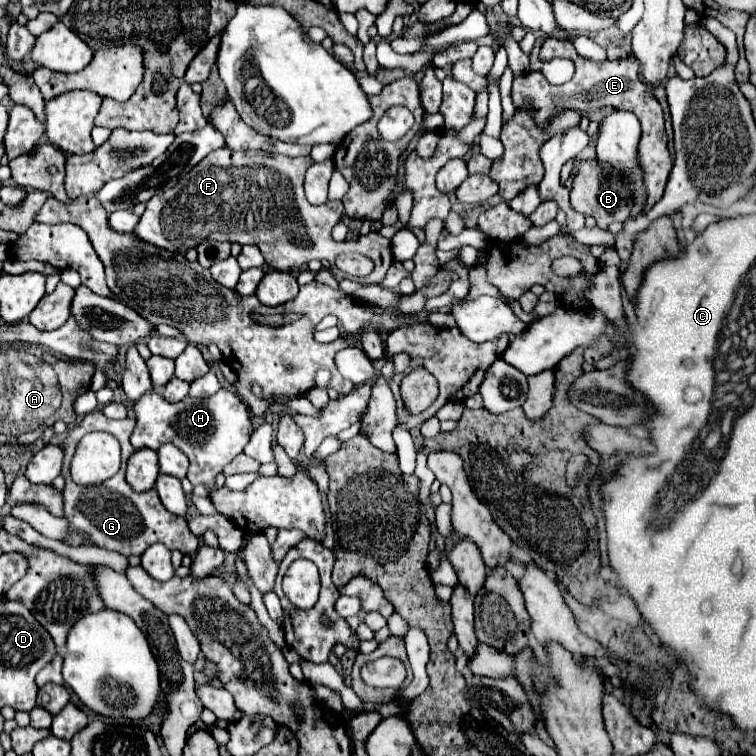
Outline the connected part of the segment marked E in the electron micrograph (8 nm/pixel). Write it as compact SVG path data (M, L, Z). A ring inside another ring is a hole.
M546 38L542 48L540 48L540 60L548 62L552 58L568 58L574 62L574 78L566 84L552 86L542 72L528 72L520 78L514 78L512 86L512 100L516 106L522 106L526 100L532 102L532 106L538 110L538 122L546 122L546 118L552 116L552 112L558 112L562 108L572 108L572 110L590 110L590 108L622 108L630 110L638 116L642 124L642 138L638 144L638 164L642 170L642 180L646 186L648 194L648 204L654 204L662 198L670 168L672 168L672 156L668 150L668 136L664 128L664 112L660 102L654 98L652 90L648 88L646 82L640 80L640 62L634 56L622 58L622 60L586 60L580 54L576 54L574 46L570 46L568 40L556 40L556 38Z

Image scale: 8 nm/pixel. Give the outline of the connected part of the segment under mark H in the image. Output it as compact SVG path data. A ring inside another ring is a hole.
M220 388L210 398L184 398L176 404L164 400L162 394L156 390L148 390L134 402L134 418L136 428L132 432L132 446L134 448L152 448L158 450L164 442L174 442L188 460L188 478L196 484L212 484L214 476L232 462L238 454L242 454L244 446L252 434L252 420L244 400L230 390Z

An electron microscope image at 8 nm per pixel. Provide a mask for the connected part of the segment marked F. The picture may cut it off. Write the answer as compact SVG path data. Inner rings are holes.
M220 148L196 164L190 174L186 174L184 184L180 180L174 188L148 200L136 234L144 242L170 252L184 252L212 236L238 244L256 244L266 264L274 270L302 268L316 258L328 260L336 278L340 278L340 270L336 270L334 258L342 252L356 250L370 256L376 264L372 276L360 278L358 282L362 286L380 286L392 262L390 240L382 238L378 232L368 232L358 240L336 242L330 232L342 216L342 202L328 200L322 206L314 206L306 200L302 182L310 162L310 156L290 158L262 150L236 152Z

